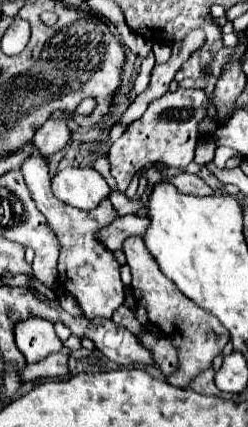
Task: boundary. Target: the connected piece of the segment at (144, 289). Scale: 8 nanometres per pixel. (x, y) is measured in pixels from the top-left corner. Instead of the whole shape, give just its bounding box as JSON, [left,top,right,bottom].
[123,237,229,387]

